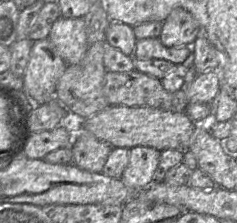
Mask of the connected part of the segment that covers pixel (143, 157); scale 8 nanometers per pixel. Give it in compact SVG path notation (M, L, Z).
M149 146L132 147L121 181L132 190L141 190L152 184L160 153L161 151Z

